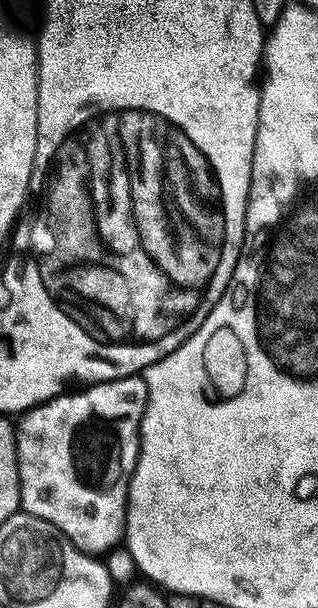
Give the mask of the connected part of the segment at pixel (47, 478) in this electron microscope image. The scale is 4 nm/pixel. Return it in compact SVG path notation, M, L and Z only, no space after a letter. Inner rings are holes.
M137 374L89 383L81 392L69 391L56 396L45 404L29 408L19 417L16 429L16 453L18 454L18 474L20 475L20 506L34 518L42 518L53 524L65 538L80 552L87 552L95 558L103 557L124 540L124 527L128 521L128 483L132 481L132 471L136 468L136 459L140 456L140 423L144 417L144 407L148 401L148 391L143 375Z

